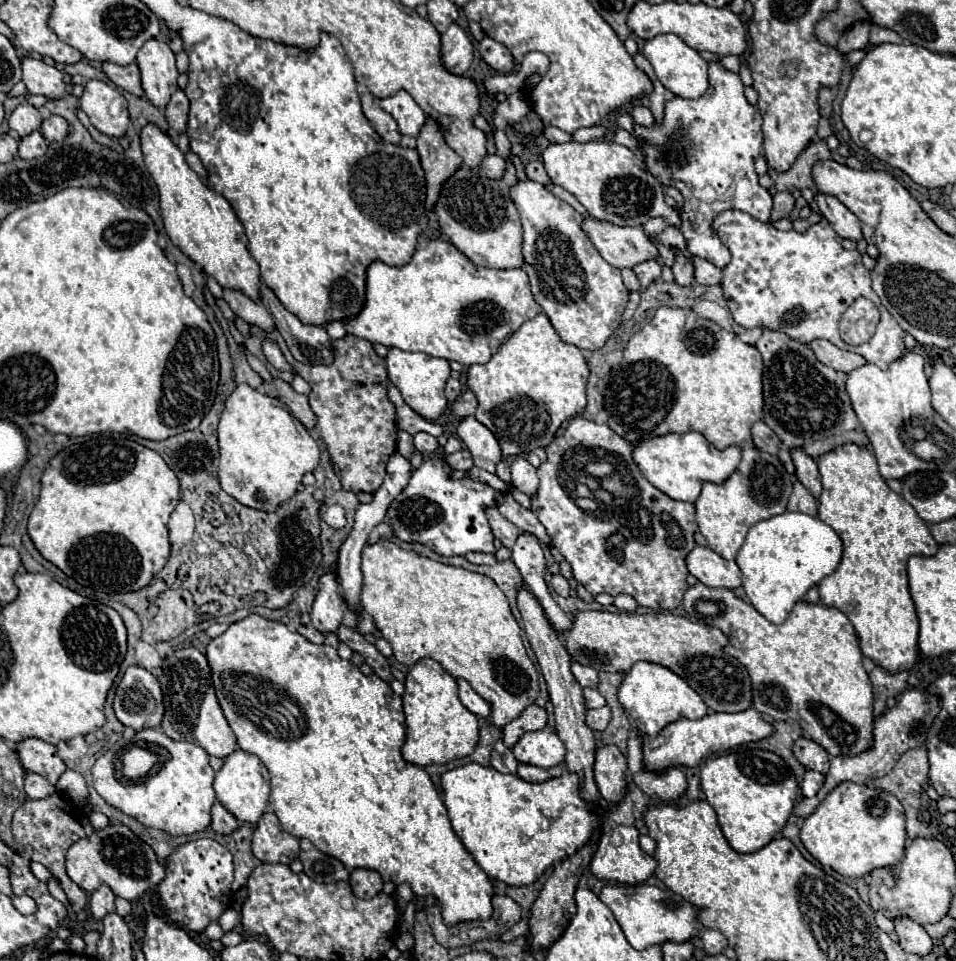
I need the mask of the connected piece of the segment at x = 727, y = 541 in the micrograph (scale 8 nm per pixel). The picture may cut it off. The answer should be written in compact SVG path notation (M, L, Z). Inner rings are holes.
M756 448L742 450L742 462L736 472L724 484L704 482L702 494L696 506L696 522L702 536L708 540L708 546L720 554L724 560L734 560L750 526L770 516L786 512L786 504L792 492L790 474L784 470L782 462L776 456L758 452Z

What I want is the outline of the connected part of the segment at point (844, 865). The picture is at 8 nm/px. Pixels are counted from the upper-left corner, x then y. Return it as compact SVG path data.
M842 782L804 820L800 840L822 866L832 868L846 878L860 878L874 868L902 860L906 842L904 808L888 792L872 790L854 782Z

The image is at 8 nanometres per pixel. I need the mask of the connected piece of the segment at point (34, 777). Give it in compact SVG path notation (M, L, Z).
M28 772L26 774L26 780L24 780L24 792L28 798L32 800L40 800L40 798L46 798L50 794L56 792L56 788L40 774L34 774L34 772Z

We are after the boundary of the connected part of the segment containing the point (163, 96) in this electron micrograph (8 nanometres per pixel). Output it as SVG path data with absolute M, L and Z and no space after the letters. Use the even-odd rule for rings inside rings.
M148 40L138 52L138 66L148 100L158 108L166 108L170 96L178 90L174 52L166 42Z

